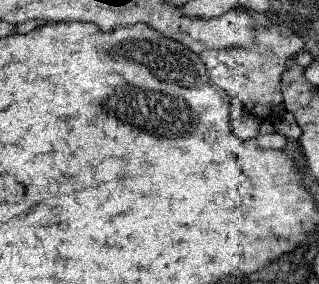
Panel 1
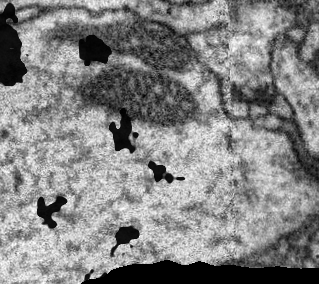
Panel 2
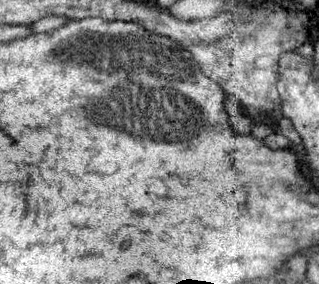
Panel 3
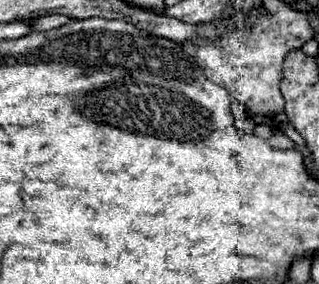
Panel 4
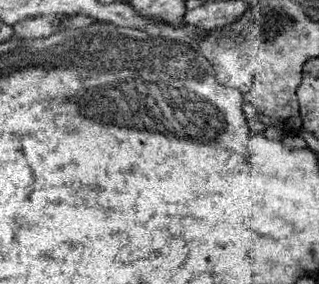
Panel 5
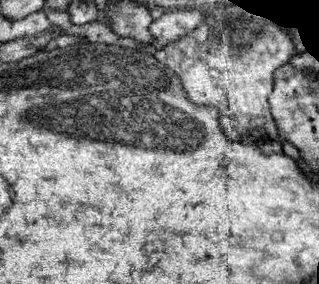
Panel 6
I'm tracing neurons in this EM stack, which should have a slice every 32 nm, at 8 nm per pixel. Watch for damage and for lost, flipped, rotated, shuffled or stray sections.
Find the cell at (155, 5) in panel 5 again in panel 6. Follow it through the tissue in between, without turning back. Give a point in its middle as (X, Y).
(128, 19)

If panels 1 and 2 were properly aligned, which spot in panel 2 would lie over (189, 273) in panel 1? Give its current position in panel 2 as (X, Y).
(186, 256)

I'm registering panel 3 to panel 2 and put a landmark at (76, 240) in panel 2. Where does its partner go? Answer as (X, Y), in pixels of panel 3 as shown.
(79, 249)

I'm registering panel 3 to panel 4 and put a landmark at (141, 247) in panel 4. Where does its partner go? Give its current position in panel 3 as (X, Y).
(146, 241)

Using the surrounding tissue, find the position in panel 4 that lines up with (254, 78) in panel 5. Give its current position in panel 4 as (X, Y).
(239, 74)

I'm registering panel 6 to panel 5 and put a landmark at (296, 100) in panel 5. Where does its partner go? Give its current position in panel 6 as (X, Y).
(268, 107)

